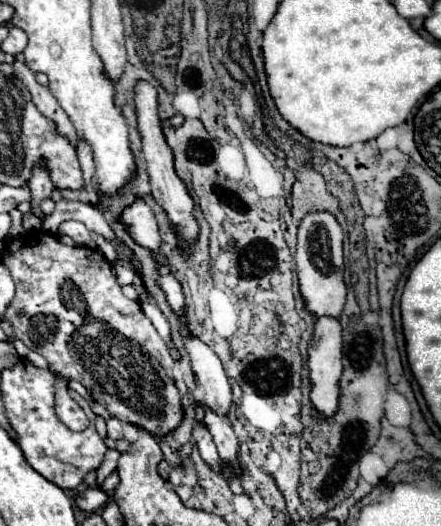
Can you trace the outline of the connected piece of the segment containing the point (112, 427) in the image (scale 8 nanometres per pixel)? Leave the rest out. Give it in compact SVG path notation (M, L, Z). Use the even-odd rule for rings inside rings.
M109 417L109 419L107 419L107 433L109 433L109 437L115 439L115 441L123 439L123 423L121 423L117 417Z

